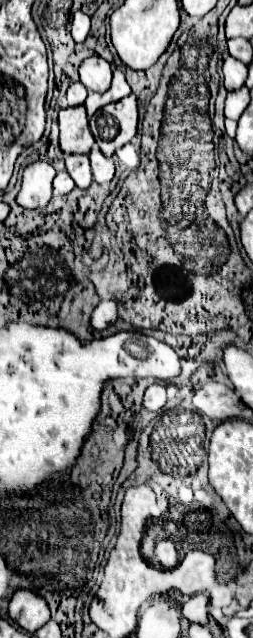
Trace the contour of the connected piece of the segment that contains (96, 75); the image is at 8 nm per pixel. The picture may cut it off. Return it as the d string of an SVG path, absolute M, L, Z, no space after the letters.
M91 56L79 66L79 76L87 90L105 92L111 84L111 64L99 56Z

